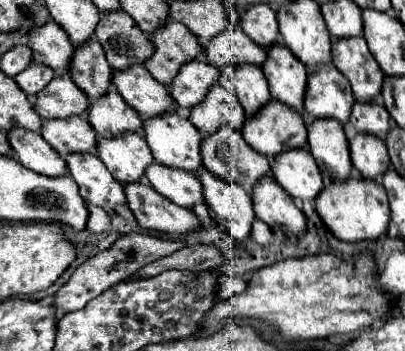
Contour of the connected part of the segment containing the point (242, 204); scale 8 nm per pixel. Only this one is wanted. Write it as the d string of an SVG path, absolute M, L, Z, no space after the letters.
M207 170L201 174L201 184L209 216L217 224L225 226L239 242L249 238L255 222L249 192L243 186L233 186L231 182L221 182L221 178L213 178L213 174L209 174Z

